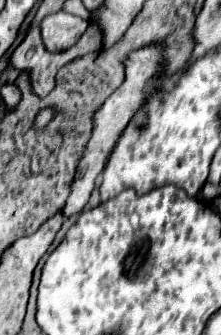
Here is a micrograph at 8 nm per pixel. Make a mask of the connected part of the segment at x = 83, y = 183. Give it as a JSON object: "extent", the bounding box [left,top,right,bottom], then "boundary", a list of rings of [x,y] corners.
{"extent":[62,43,162,217],"boundary":[[[160,43],[156,45],[150,45],[150,47],[144,47],[142,51],[132,51],[128,55],[128,59],[124,61],[126,65],[126,75],[124,75],[124,83],[100,105],[100,109],[94,113],[92,117],[92,135],[88,139],[88,143],[84,145],[84,151],[82,151],[82,157],[80,157],[80,163],[76,167],[76,175],[74,175],[74,181],[70,185],[70,197],[66,199],[66,205],[62,209],[64,217],[70,217],[74,213],[80,213],[94,189],[94,181],[96,177],[100,175],[100,171],[104,169],[104,161],[108,159],[108,153],[112,151],[112,145],[116,143],[116,137],[120,137],[120,129],[124,129],[124,125],[130,121],[132,113],[136,111],[136,105],[140,105],[140,101],[146,97],[146,93],[156,85],[152,79],[152,75],[158,71],[160,67],[160,61],[162,61],[162,51],[160,51]]]}

